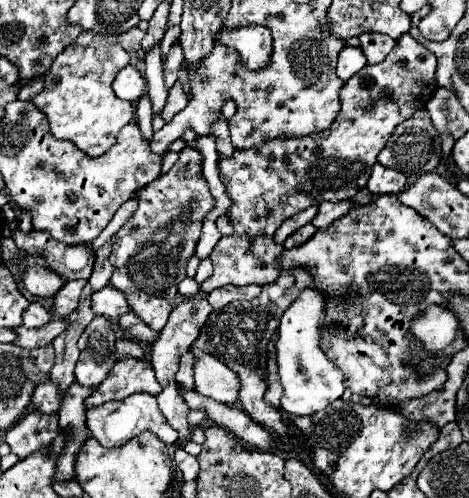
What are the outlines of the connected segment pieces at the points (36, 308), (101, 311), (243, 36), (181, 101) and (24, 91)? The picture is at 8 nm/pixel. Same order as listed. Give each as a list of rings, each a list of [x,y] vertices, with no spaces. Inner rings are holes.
[[[31,303],[27,311],[23,313],[23,327],[37,329],[37,327],[47,325],[49,321],[51,321],[51,313],[41,303]]]
[[[105,287],[103,291],[95,293],[93,299],[93,309],[97,315],[105,315],[109,319],[119,319],[121,315],[129,313],[131,307],[127,303],[127,297],[123,291],[115,289],[115,287]]]
[[[245,25],[235,29],[219,29],[215,33],[215,43],[221,43],[239,53],[241,63],[249,71],[261,71],[269,65],[273,51],[271,31],[263,25]]]
[[[177,81],[173,87],[171,87],[171,91],[169,91],[169,97],[167,97],[167,105],[165,105],[165,109],[163,109],[163,113],[161,113],[161,117],[163,117],[163,121],[165,123],[169,123],[179,111],[183,111],[187,107],[187,95],[183,93],[183,89],[181,89],[181,83]]]
[[[37,77],[35,83],[31,83],[31,85],[27,85],[27,87],[21,87],[19,99],[21,99],[21,101],[31,101],[41,89],[43,89],[43,77]]]

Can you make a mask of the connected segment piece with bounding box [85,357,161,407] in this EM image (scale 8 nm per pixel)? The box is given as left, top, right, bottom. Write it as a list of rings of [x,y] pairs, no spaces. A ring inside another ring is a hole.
[[[125,357],[115,363],[115,367],[109,371],[107,379],[97,387],[97,391],[85,403],[87,403],[87,407],[97,407],[111,399],[121,401],[133,393],[157,395],[159,391],[161,391],[161,385],[155,379],[153,363],[147,359]]]

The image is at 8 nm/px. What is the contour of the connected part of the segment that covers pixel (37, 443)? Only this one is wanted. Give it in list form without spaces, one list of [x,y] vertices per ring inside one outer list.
[[[33,409],[7,431],[5,441],[19,459],[25,459],[43,449],[47,451],[57,437],[57,421],[57,413],[45,415]]]

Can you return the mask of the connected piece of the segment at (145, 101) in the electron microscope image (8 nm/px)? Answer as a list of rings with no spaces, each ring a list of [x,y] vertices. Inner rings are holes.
[[[143,95],[137,103],[137,125],[141,129],[141,135],[145,135],[143,139],[149,141],[153,137],[153,129],[151,129],[151,119],[153,119],[153,113],[151,113],[151,103],[149,103],[149,97]]]

